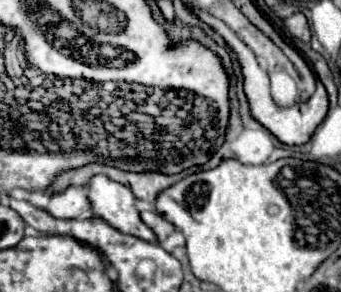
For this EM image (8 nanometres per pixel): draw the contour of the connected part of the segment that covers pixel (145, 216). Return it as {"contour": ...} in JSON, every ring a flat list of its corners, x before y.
{"contour":[[143,211,141,213,141,219,157,233,159,241,165,241,173,231,175,231,175,225,169,223,163,215,159,215,157,211]]}

